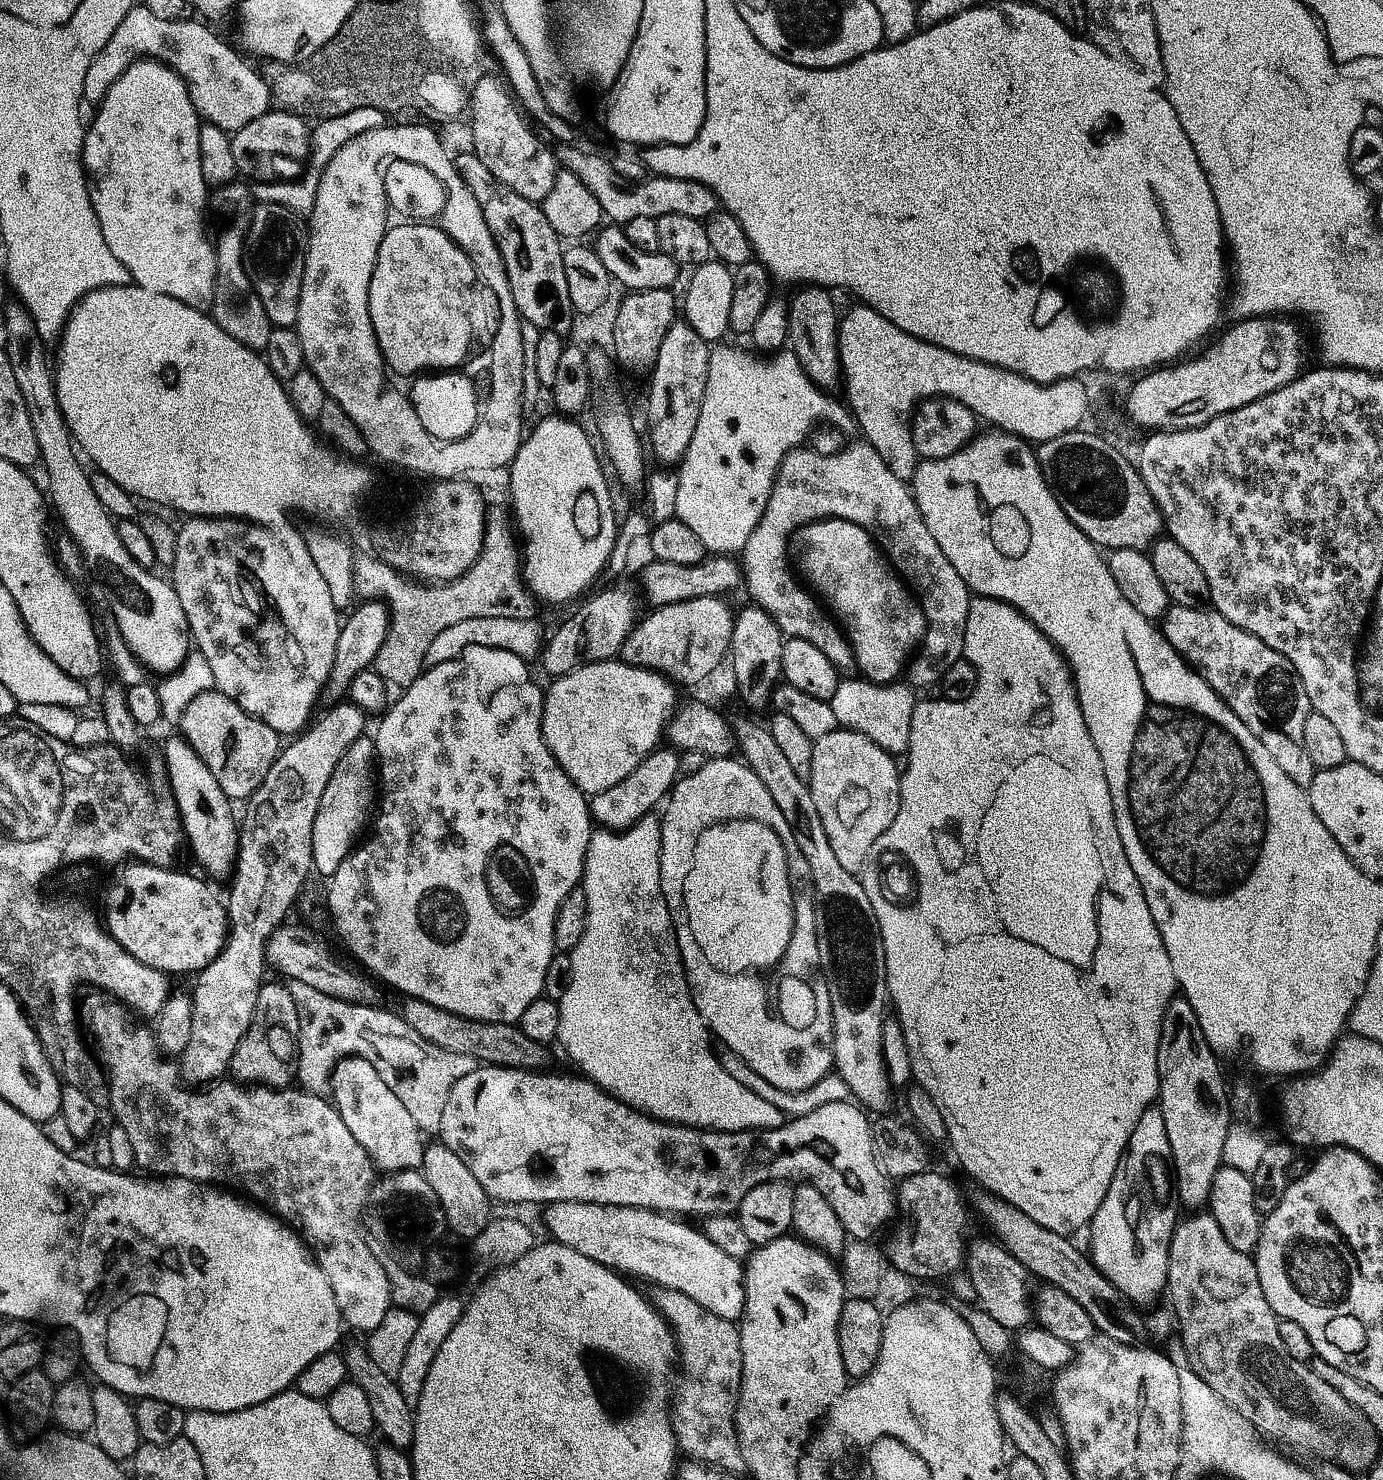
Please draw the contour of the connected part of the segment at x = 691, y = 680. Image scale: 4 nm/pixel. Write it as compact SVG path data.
M719 596L694 598L692 601L678 602L676 605L657 607L652 613L637 625L630 638L623 646L620 658L623 663L635 668L658 672L661 676L680 686L691 686L709 678L724 659L732 651L732 635L734 634L736 616L728 609L727 599Z

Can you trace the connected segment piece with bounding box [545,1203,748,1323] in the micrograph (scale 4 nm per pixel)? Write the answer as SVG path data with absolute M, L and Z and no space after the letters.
M558 1203L549 1205L545 1212L551 1237L557 1243L578 1250L613 1271L632 1274L656 1283L657 1287L684 1293L723 1320L737 1323L743 1319L748 1305L745 1265L697 1227L694 1229L685 1221L649 1208Z

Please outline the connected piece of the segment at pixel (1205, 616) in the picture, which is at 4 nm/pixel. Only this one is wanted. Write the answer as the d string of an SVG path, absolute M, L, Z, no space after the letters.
M1172 606L1162 619L1162 631L1170 646L1218 693L1224 703L1246 727L1270 750L1274 762L1286 770L1293 785L1301 790L1312 787L1317 769L1306 751L1306 718L1313 712L1312 703L1302 686L1298 670L1291 662L1280 662L1274 670L1210 670L1208 668L1208 638L1226 638L1226 628L1232 623L1222 613L1203 608Z

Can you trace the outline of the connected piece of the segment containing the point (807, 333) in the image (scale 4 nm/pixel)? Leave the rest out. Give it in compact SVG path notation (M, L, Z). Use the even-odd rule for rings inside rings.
M809 284L789 303L790 350L795 354L810 378L810 387L822 404L838 400L836 386L844 386L840 356L841 325L846 315L846 302L830 302L830 288Z

